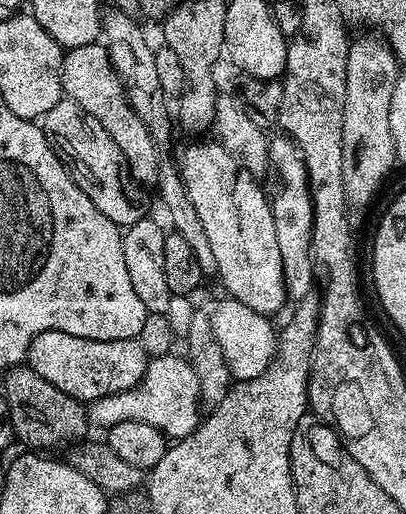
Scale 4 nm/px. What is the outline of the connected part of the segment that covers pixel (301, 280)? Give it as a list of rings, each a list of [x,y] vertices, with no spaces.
[[[285,134],[271,135],[268,140],[270,153],[269,167],[282,175],[282,192],[272,196],[276,242],[280,244],[280,258],[286,279],[286,291],[291,297],[301,298],[311,295],[314,284],[315,263],[310,255],[310,239],[314,225],[314,207],[310,201],[310,186],[306,182],[306,165],[294,141]]]

